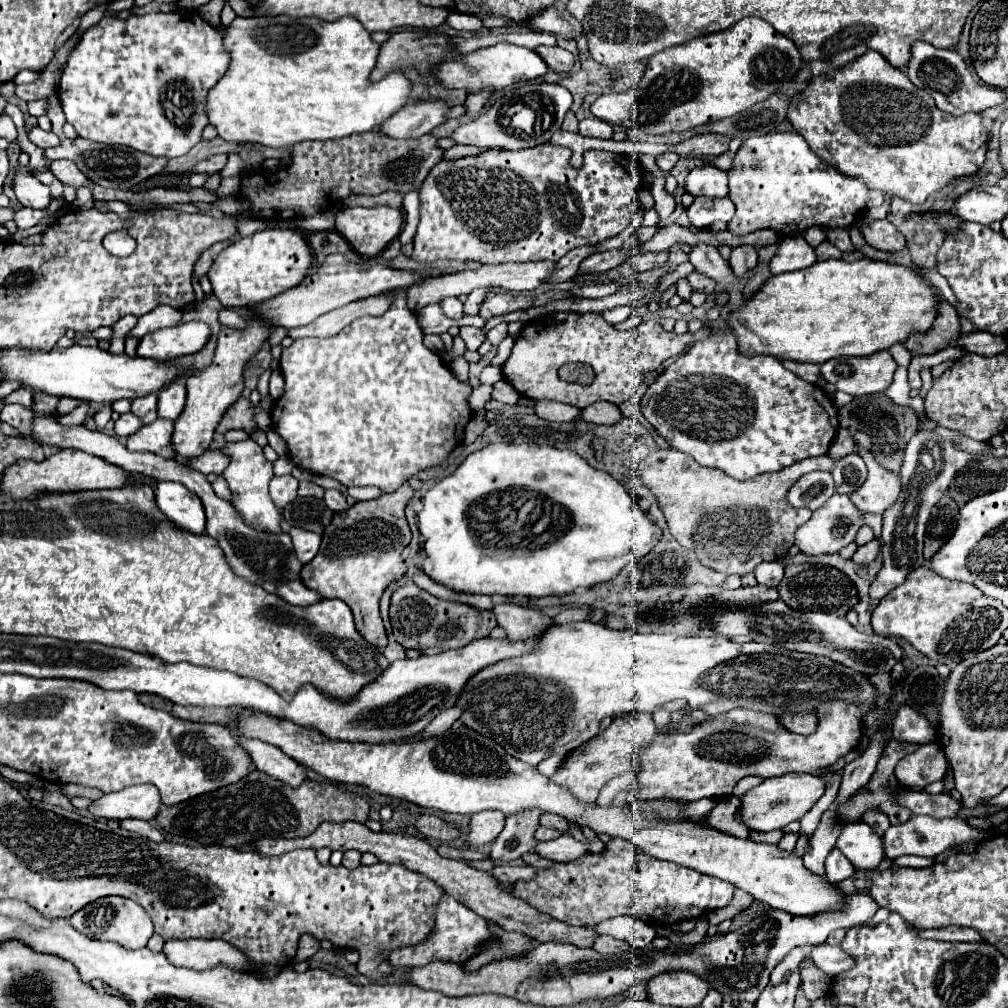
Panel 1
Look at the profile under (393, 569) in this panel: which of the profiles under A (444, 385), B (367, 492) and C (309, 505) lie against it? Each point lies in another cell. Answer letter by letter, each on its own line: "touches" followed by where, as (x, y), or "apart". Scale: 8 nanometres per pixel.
A: touches (397, 488)
B: touches (371, 499)
C: touches (329, 523)

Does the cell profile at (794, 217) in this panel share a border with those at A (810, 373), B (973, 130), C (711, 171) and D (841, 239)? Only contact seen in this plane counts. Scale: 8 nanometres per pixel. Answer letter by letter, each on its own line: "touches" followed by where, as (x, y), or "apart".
A: apart
B: touches (829, 163)
C: touches (727, 184)
D: touches (837, 227)

